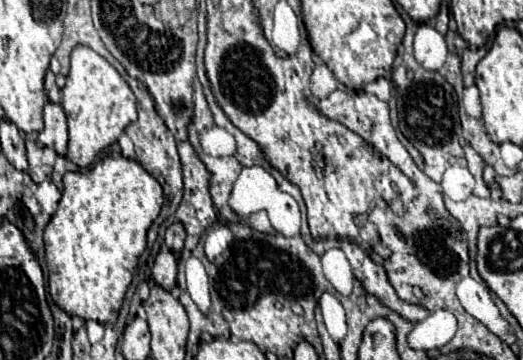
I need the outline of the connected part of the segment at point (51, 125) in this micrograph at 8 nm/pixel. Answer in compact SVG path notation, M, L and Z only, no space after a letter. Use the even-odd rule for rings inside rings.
M45 104L45 126L39 132L37 140L43 146L53 148L59 156L67 152L67 118L61 104Z

